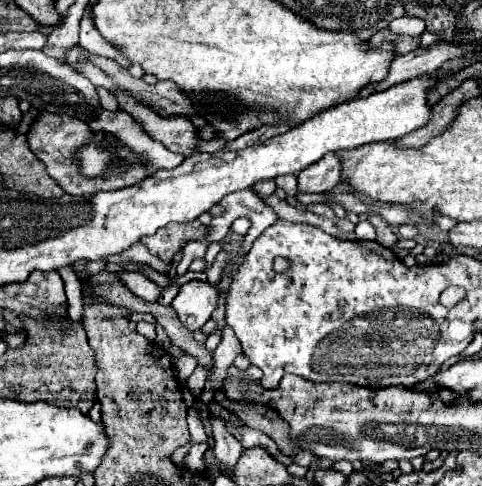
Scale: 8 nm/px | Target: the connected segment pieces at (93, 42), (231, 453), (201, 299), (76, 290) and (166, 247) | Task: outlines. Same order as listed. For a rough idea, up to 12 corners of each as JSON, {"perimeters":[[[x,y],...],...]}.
{"perimeters":[[[92,15],[80,21],[80,45],[88,53],[116,61],[124,69],[128,59],[96,31]],[[210,415],[214,453],[234,467],[242,445],[226,429],[226,421]],[[180,287],[172,307],[182,325],[200,329],[216,309],[218,287]],[[72,266],[61,267],[69,304],[68,316],[81,322],[81,282]],[[200,221],[166,225],[140,239],[166,263],[188,241],[202,241],[208,225]]]}

